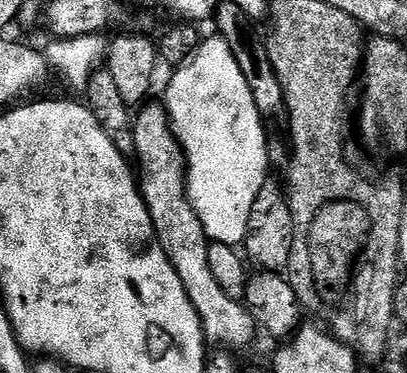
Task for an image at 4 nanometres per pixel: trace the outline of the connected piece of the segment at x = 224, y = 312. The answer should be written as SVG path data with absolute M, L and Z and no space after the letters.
M153 102L147 103L139 112L142 113L134 116L134 156L138 160L136 179L152 218L154 239L160 242L176 274L180 274L180 282L184 282L188 302L192 302L200 318L207 341L211 345L218 344L214 346L222 350L246 348L253 342L254 332L256 333L254 319L243 301L233 300L228 298L228 294L224 294L224 289L216 283L212 269L208 266L208 250L212 242L207 238L190 199L186 197L184 157L170 130L168 117Z

